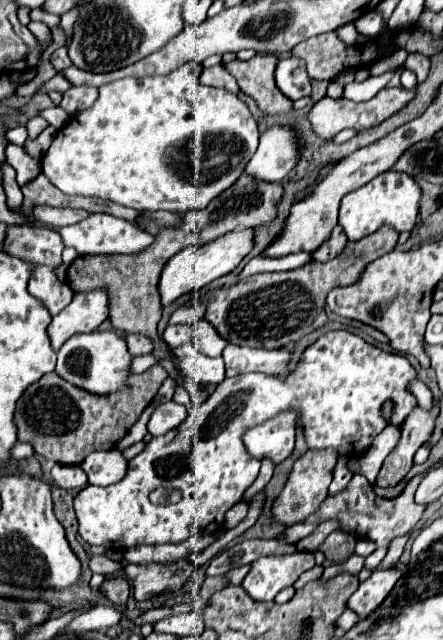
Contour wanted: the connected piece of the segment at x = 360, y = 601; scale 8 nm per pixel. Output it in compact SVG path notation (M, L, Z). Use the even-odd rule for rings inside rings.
M375 569L371 577L365 579L359 585L359 589L351 595L347 607L351 607L359 615L359 619L363 619L365 615L369 615L369 611L377 609L381 599L389 595L389 591L393 589L399 577L401 577L399 569L383 569L383 571Z

